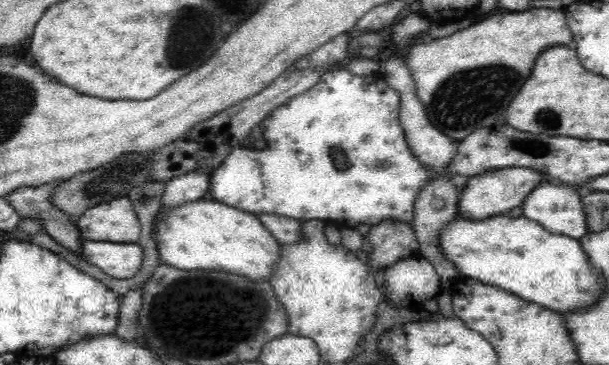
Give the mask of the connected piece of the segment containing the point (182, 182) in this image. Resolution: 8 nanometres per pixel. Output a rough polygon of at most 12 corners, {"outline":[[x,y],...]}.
{"outline":[[197,171],[165,185],[161,211],[209,193],[211,175]]}

